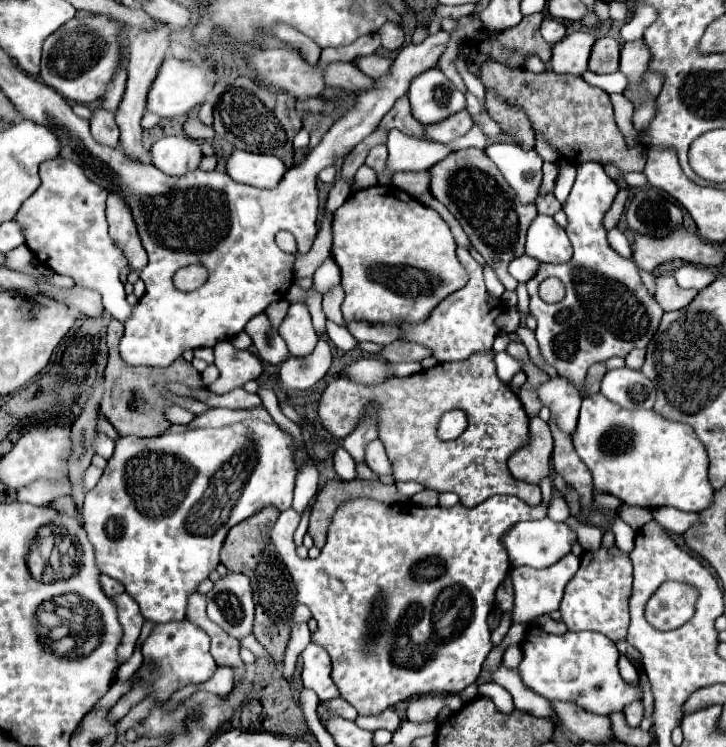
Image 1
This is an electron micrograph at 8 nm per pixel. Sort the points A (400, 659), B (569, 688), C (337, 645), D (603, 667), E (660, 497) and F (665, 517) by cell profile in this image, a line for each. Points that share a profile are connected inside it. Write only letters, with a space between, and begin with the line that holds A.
A C
B D
E
F

